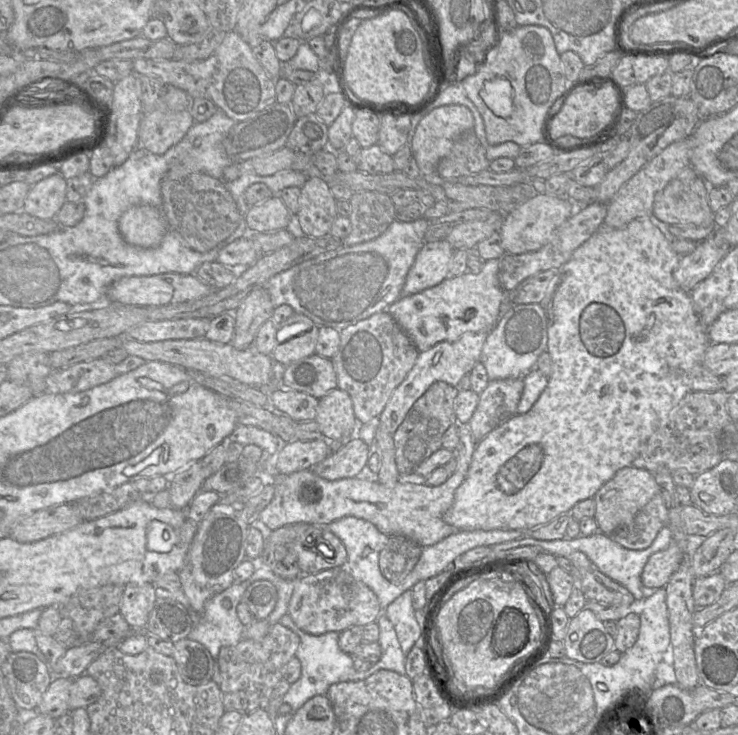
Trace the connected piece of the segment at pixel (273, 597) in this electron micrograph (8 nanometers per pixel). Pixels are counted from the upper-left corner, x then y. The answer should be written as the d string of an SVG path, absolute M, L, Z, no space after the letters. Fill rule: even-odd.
M269 580L253 582L242 596L242 602L248 605L255 620L267 619L275 608L277 599L277 589Z

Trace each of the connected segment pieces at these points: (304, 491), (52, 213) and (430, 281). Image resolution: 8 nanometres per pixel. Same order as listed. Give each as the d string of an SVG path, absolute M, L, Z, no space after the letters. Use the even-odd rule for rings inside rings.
M458 423L458 435L459 443L453 450L456 470L439 486L429 486L425 480L417 478L402 478L394 487L358 477L330 481L317 476L311 469L276 474L272 479L266 479L274 485L274 497L259 514L259 520L273 531L296 523L327 525L340 518L354 516L371 522L388 536L402 535L422 547L432 546L459 532L443 520L443 515L452 506L455 491L468 473L477 441L469 423Z
M60 174L51 175L31 186L23 207L27 214L42 220L54 220L66 200L67 181Z
M446 239L424 243L406 276L401 296L419 293L445 280L454 252Z

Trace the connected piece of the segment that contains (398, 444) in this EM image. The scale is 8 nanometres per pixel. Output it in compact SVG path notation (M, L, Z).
M434 382L408 411L403 422L393 435L395 461L401 477L413 476L416 469L425 460L442 448L442 438L445 431L452 424L457 423L454 400L458 393L459 390L456 387L446 382Z

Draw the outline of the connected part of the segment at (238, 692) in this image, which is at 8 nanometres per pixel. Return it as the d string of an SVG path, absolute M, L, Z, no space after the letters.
M276 623L271 625L269 632L261 640L242 638L235 646L222 647L218 656L222 679L219 687L225 711L248 713L258 708L266 709L270 696L283 678L284 668L295 656L299 643L297 634Z

